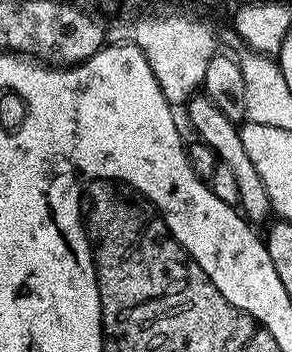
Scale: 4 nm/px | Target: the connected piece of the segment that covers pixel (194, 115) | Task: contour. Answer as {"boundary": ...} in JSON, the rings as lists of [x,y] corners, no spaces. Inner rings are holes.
{"boundary":[[[198,92],[184,103],[183,110],[189,113],[189,122],[193,125],[193,130],[200,141],[205,142],[217,153],[217,160],[220,165],[231,168],[231,173],[235,175],[236,186],[239,188],[239,210],[250,223],[258,224],[265,217],[270,217],[271,207],[267,188],[263,188],[263,180],[259,180],[259,172],[255,172],[255,164],[247,157],[247,151],[243,148],[243,140],[238,123],[227,120],[219,108],[204,94]]]}

